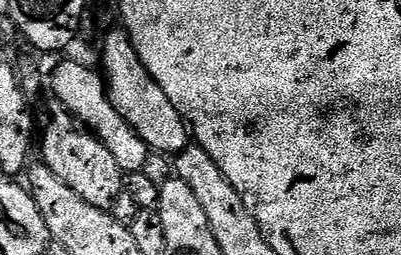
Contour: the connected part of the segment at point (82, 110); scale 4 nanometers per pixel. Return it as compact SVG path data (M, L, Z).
M63 60L51 72L51 88L55 91L54 99L67 111L72 112L75 119L106 146L109 154L117 158L125 174L143 171L149 147L136 134L133 126L114 109L113 103L107 96L104 77L98 71L95 73L89 65L82 64L79 60Z

